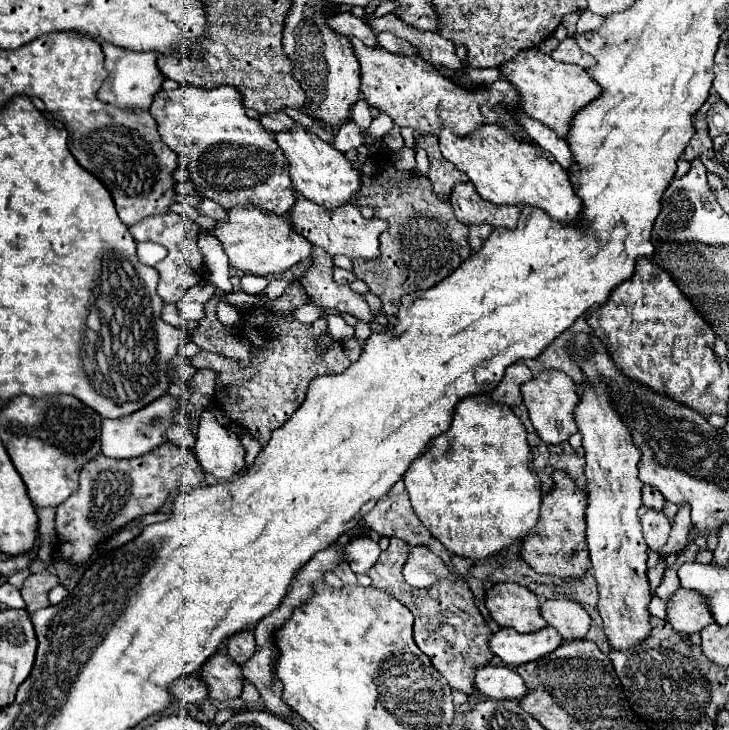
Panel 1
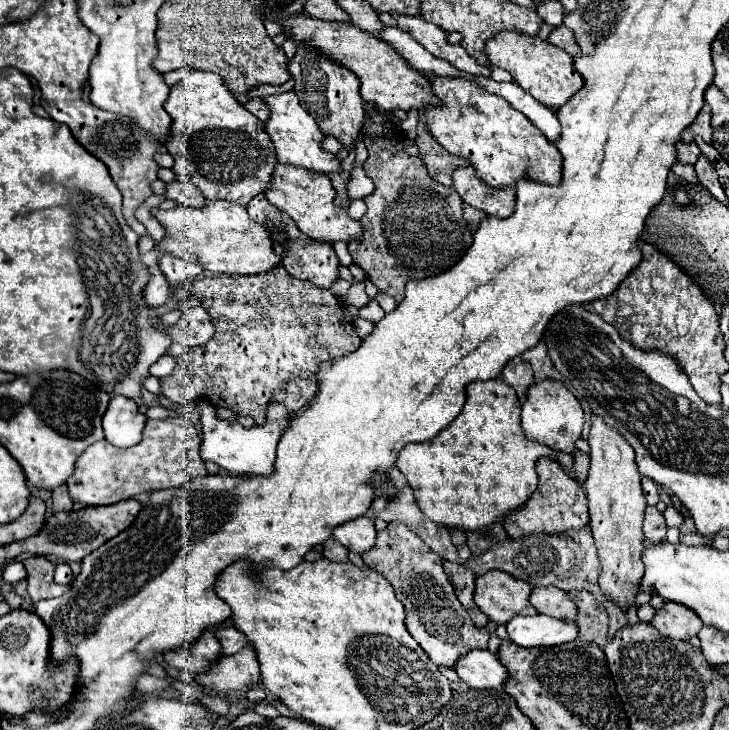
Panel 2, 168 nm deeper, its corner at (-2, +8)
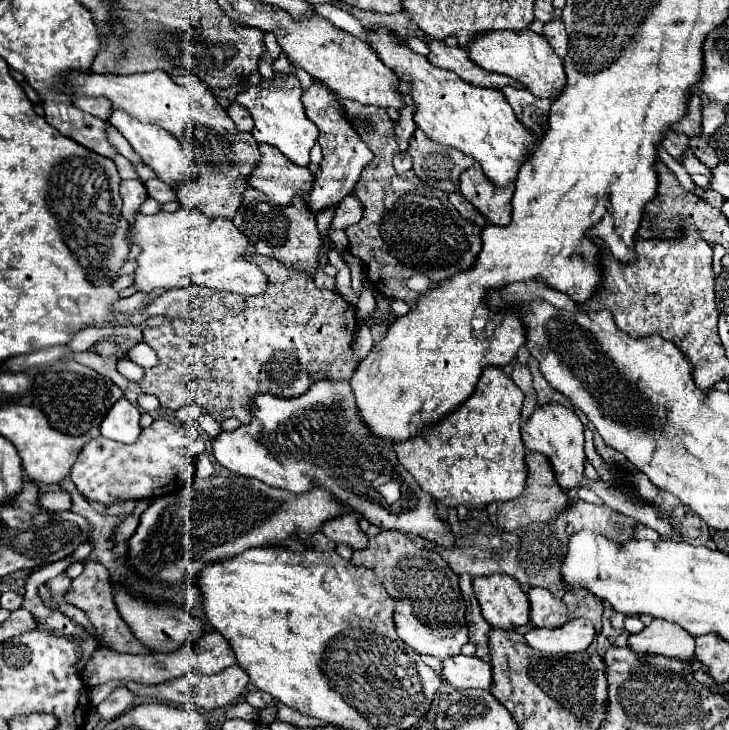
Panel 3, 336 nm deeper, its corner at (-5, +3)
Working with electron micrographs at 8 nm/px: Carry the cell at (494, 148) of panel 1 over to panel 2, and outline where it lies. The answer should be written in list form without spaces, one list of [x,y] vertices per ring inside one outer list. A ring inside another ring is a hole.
[[[429,74],[429,80],[441,104],[423,110],[427,130],[447,152],[469,158],[485,184],[507,188],[523,176],[543,184],[561,182],[559,150],[507,100],[465,78]]]

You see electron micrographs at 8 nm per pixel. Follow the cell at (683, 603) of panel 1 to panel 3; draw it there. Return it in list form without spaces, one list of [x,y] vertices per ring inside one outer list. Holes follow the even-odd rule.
[[[654,619],[640,633],[630,635],[628,645],[638,653],[660,653],[682,661],[692,661],[696,639],[680,625],[664,619]]]

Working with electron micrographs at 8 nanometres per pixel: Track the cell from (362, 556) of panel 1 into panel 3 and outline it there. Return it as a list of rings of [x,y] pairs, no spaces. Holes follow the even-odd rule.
[[[350,511],[350,513],[342,513],[336,519],[330,519],[324,527],[322,533],[332,539],[334,543],[346,543],[352,545],[352,549],[366,549],[368,545],[368,537],[366,533],[360,529],[358,525],[358,517]]]

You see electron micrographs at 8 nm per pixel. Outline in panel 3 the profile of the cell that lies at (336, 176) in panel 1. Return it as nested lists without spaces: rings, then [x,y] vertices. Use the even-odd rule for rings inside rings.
[[[276,75],[274,81],[266,79],[260,87],[250,87],[242,95],[238,95],[236,101],[240,101],[250,111],[250,115],[254,119],[252,135],[258,143],[274,145],[292,163],[296,163],[300,167],[308,167],[310,149],[316,145],[316,139],[318,139],[318,127],[306,117],[300,97],[302,97],[300,81],[294,75],[290,75],[290,77]]]

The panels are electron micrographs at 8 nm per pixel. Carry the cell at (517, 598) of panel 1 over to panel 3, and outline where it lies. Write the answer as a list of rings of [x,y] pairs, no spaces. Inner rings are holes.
[[[506,573],[478,577],[474,579],[474,595],[492,627],[514,629],[528,625],[528,597],[514,577]]]

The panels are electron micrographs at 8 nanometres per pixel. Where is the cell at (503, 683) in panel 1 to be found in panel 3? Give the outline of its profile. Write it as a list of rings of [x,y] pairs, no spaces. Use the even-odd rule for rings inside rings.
[[[476,655],[448,657],[446,661],[442,661],[442,665],[442,679],[456,689],[490,689],[494,683],[490,663]]]

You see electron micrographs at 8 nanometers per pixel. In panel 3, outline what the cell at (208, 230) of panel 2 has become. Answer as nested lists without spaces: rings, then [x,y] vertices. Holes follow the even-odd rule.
[[[178,209],[176,213],[164,213],[164,211],[158,211],[154,215],[142,215],[138,213],[136,215],[136,223],[134,227],[130,229],[130,243],[138,243],[142,247],[142,253],[138,255],[138,267],[134,271],[136,279],[134,279],[134,287],[138,291],[146,291],[146,293],[152,293],[152,289],[174,289],[174,287],[188,287],[188,285],[202,285],[202,287],[210,287],[210,289],[218,289],[218,291],[232,291],[232,293],[238,293],[238,295],[260,295],[268,289],[268,277],[262,273],[262,269],[258,269],[258,265],[254,261],[248,261],[250,257],[250,241],[246,241],[246,235],[240,233],[240,229],[234,227],[232,219],[228,217],[208,217],[204,213],[200,213],[200,209]]]

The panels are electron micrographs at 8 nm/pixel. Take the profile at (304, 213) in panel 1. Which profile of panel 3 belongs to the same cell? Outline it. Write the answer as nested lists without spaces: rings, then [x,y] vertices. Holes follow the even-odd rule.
[[[260,145],[260,151],[262,161],[250,175],[250,185],[276,205],[290,205],[296,195],[308,201],[314,173],[308,167],[302,169],[292,161],[286,161],[286,157],[282,157],[272,145]]]

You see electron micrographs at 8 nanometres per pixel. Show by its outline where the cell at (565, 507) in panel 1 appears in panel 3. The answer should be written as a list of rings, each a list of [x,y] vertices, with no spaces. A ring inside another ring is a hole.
[[[528,453],[526,465],[528,465],[528,487],[526,487],[526,491],[520,497],[516,497],[514,501],[494,503],[494,505],[486,507],[490,521],[494,521],[502,531],[514,531],[514,529],[526,527],[534,521],[550,521],[550,519],[558,517],[564,509],[570,509],[570,507],[576,505],[576,501],[558,485],[554,469],[552,469],[546,455]]]

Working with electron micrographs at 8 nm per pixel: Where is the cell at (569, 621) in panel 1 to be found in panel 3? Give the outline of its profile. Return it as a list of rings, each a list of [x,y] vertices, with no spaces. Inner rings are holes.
[[[544,587],[528,589],[530,619],[536,627],[562,627],[568,621],[568,609],[562,599]]]

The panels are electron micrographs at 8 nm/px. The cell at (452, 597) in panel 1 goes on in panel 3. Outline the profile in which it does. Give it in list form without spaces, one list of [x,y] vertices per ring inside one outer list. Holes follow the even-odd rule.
[[[382,531],[368,541],[366,549],[354,551],[354,565],[370,567],[396,603],[396,633],[420,655],[432,655],[440,661],[460,653],[468,643],[468,625],[464,619],[464,599],[458,587],[458,575],[436,553],[416,543],[400,531]]]

